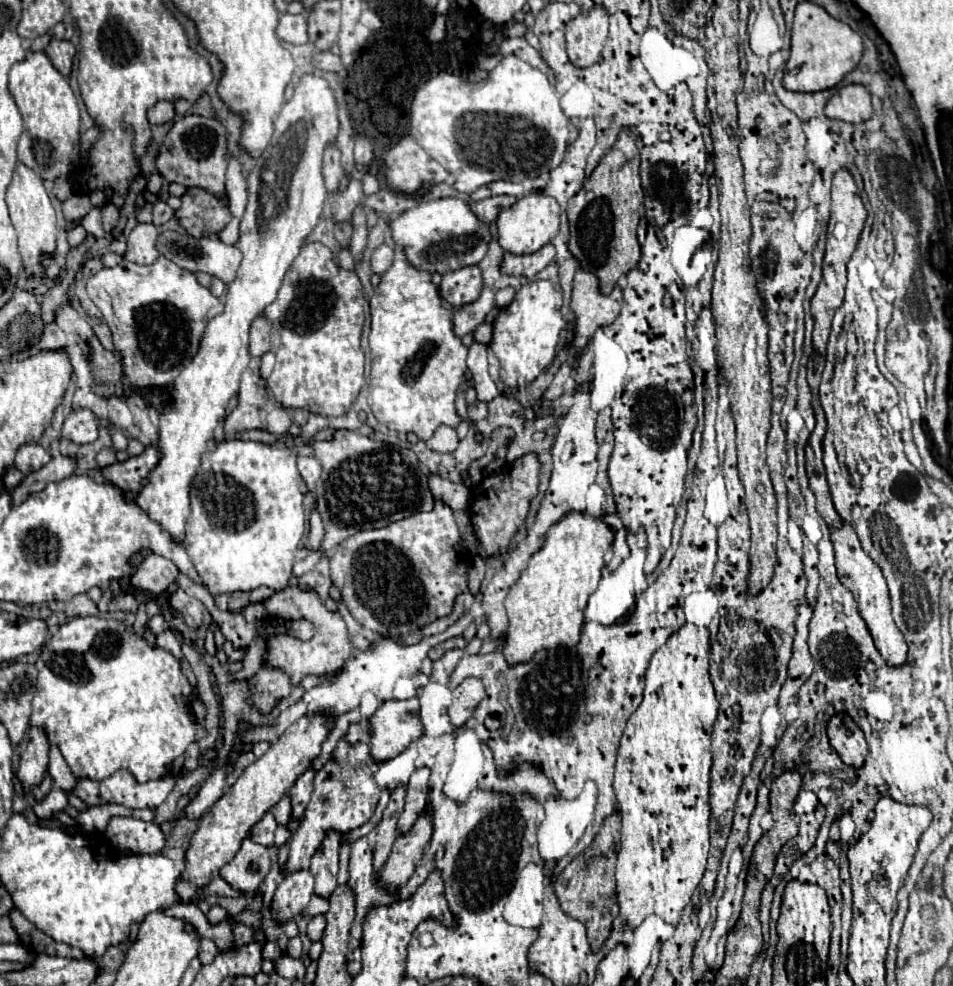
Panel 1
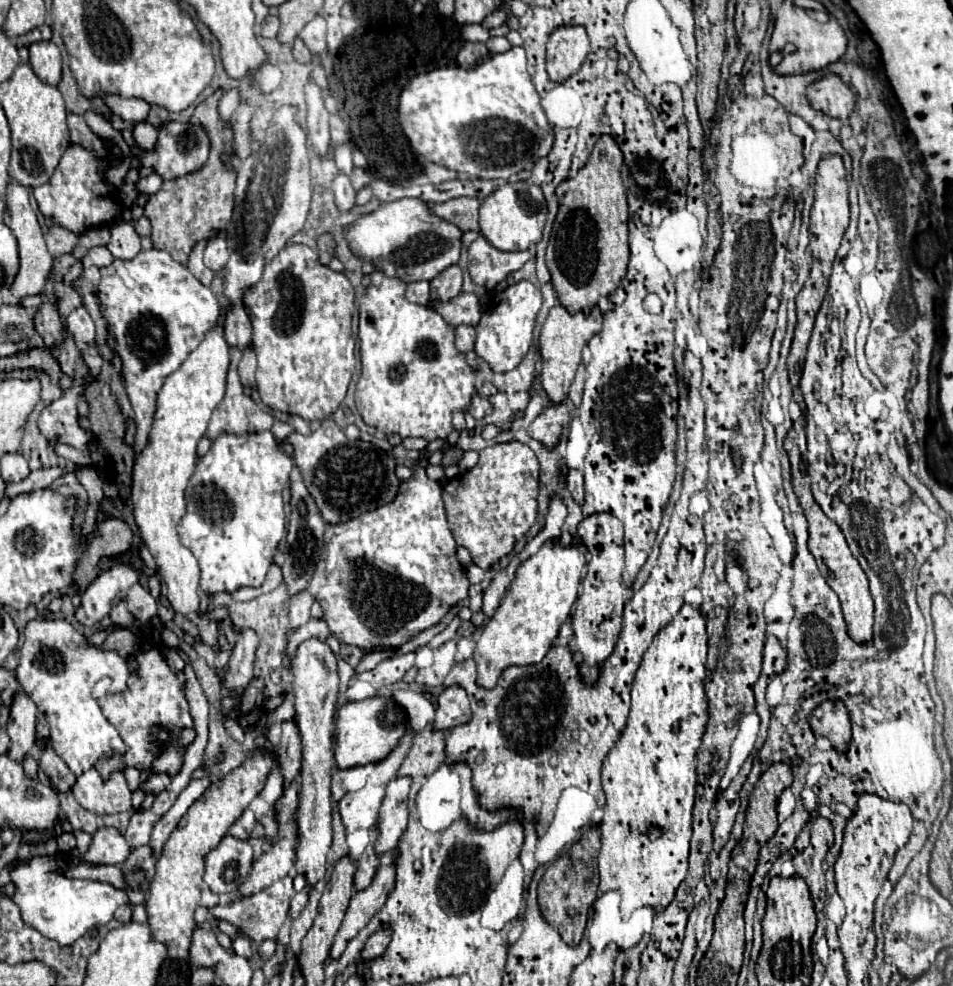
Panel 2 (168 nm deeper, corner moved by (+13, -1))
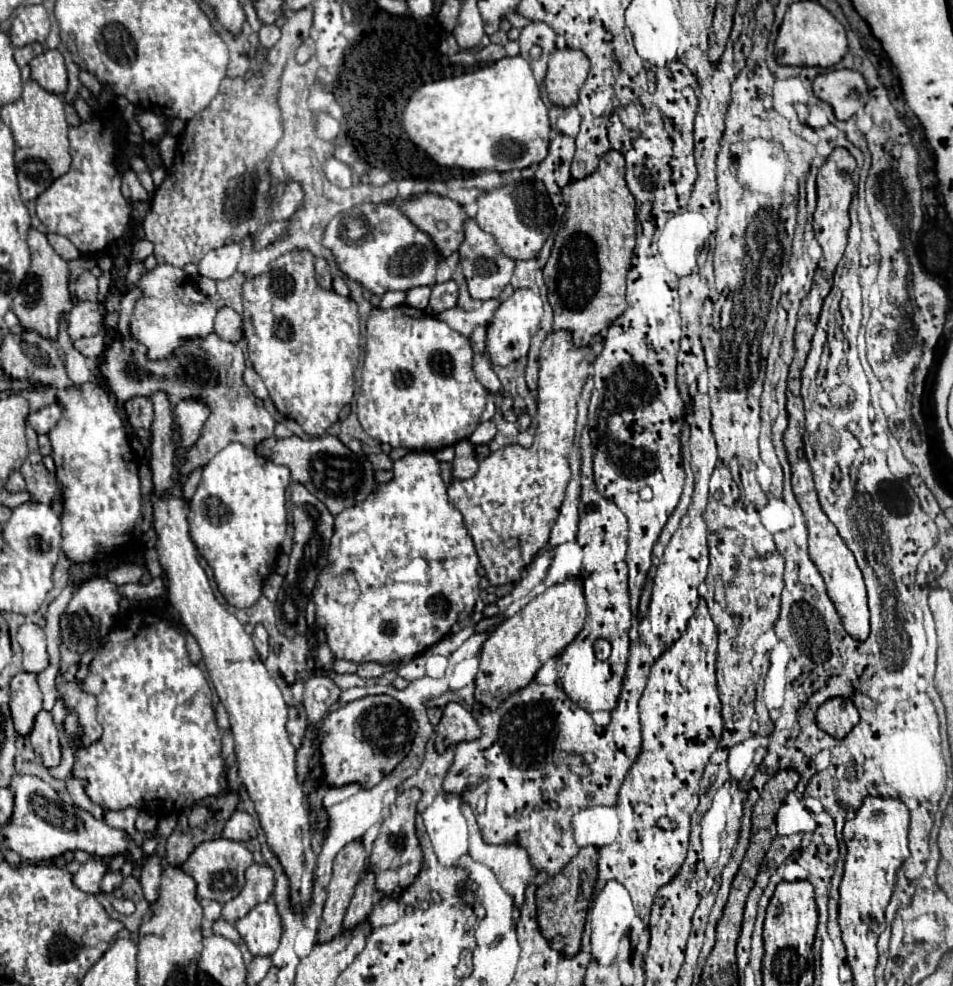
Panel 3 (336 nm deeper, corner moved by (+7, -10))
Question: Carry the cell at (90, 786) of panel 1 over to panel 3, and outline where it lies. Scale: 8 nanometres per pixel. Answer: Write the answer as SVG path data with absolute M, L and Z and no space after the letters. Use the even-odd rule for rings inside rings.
M41 712L37 716L29 742L35 748L35 754L45 768L55 768L61 764L61 746L59 746L57 730L49 712Z

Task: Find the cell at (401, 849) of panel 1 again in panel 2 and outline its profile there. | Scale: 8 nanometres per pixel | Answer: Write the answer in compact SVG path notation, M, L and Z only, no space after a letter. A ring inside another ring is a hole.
M391 863L377 871L373 883L367 889L351 897L351 903L347 907L347 913L343 917L339 933L335 935L331 953L327 955L325 963L331 963L333 959L341 957L343 949L347 947L347 941L351 941L351 937L355 937L355 933L359 933L359 929L363 929L367 921L371 921L371 917L385 905L393 883L395 883L395 867Z

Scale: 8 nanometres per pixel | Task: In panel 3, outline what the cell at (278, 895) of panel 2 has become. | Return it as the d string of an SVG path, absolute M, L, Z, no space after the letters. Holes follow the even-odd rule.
M273 900L257 904L247 916L239 918L233 926L241 934L253 956L271 956L277 950L283 932L281 916Z

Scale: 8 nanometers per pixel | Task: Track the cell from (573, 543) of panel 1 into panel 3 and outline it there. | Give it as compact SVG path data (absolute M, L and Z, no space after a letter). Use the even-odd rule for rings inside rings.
M573 576L547 588L515 616L503 620L497 630L489 634L481 648L481 664L475 680L475 700L495 710L509 694L525 688L549 658L559 656L561 650L573 642L585 622L585 614L583 586L581 580Z

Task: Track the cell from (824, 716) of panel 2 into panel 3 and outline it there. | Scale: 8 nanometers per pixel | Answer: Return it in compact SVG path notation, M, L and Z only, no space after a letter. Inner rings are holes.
M847 698L827 700L817 710L817 726L829 736L841 740L845 738L859 722L859 712Z

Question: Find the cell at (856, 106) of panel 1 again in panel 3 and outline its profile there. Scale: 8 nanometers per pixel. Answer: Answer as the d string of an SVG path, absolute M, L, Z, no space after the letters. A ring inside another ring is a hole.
M845 68L819 74L813 82L813 92L819 100L831 104L837 120L849 120L869 100L863 76Z

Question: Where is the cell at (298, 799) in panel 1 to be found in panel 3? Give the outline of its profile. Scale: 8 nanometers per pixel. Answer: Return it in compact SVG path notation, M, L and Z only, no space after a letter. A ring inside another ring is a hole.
M303 706L289 708L287 732L289 732L289 740L291 740L291 744L293 744L297 750L301 748L301 742L303 742L305 730L307 730L307 716L305 716L305 710L303 710Z

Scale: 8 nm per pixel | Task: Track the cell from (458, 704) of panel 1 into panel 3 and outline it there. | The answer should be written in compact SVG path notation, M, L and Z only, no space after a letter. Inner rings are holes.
M449 702L443 710L443 718L439 726L435 728L435 748L437 752L443 752L453 744L475 740L479 736L481 736L481 728L475 722L473 714L465 706L457 702Z

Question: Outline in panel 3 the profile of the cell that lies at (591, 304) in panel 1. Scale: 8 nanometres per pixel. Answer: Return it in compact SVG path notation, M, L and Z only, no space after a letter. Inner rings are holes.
M557 330L551 332L543 346L541 346L541 370L539 370L539 388L537 388L537 430L535 440L531 448L524 448L516 444L505 446L493 454L489 454L481 464L473 478L469 480L455 480L449 488L449 502L461 512L463 524L467 528L467 534L475 542L477 556L481 560L481 566L485 568L485 574L489 576L489 582L493 586L503 586L509 582L517 582L521 576L521 570L533 560L533 556L549 542L551 528L557 520L561 502L565 498L565 488L571 478L567 456L573 448L573 436L575 436L575 418L577 418L577 400L581 394L581 388L587 380L589 364L595 360L597 354L603 350L603 338L597 334L591 338L589 346L575 346L569 330Z

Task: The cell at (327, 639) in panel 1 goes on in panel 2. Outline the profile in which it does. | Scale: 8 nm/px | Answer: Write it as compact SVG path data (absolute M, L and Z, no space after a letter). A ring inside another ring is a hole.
M319 639L303 641L293 657L293 689L295 689L295 719L303 741L303 767L299 807L295 811L299 847L297 869L309 885L315 885L325 875L325 857L331 847L331 769L333 769L333 713L339 693L337 661L327 643Z

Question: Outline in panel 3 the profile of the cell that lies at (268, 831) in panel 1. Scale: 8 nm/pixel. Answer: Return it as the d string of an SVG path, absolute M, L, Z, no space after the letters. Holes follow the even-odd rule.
M237 810L229 822L225 824L223 836L229 840L237 840L237 842L247 842L251 838L257 836L257 830L253 826L253 818L245 812L245 810Z

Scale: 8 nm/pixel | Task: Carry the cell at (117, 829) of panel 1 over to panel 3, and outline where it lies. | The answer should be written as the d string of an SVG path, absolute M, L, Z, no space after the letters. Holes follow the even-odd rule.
M89 858L73 876L73 884L89 894L101 894L101 880L107 872L107 864L101 858Z

